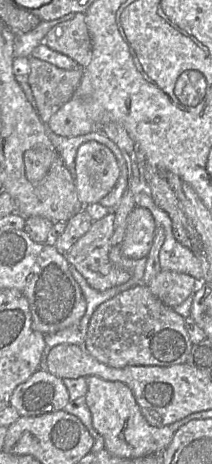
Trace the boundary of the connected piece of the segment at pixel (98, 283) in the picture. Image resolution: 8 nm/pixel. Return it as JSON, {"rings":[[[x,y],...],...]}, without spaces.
{"rings":[[[111,211],[94,221],[89,230],[65,254],[68,263],[98,291],[124,284],[131,278],[128,272],[117,268],[109,259],[114,219],[114,211]]]}

